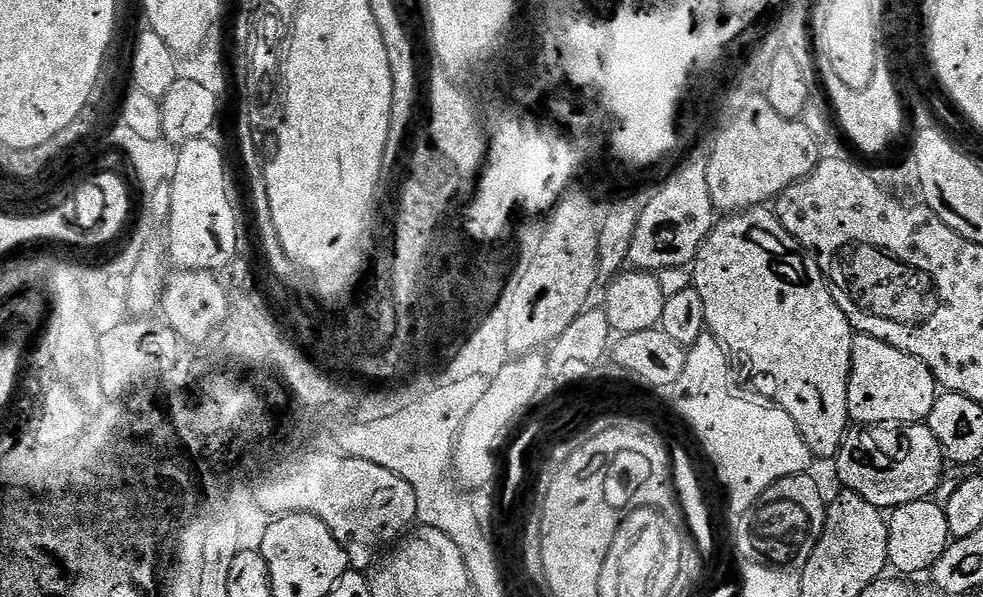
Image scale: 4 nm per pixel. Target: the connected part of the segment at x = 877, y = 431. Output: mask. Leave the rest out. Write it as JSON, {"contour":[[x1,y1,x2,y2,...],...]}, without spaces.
{"contour":[[927,423,874,424,849,431,834,457,834,463,836,476,847,491,858,494,875,508,891,510,929,499,944,476,946,457]]}

